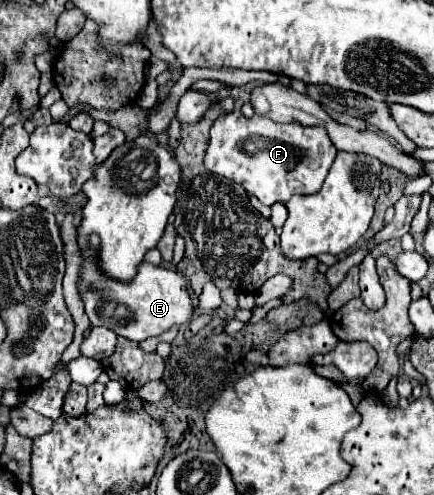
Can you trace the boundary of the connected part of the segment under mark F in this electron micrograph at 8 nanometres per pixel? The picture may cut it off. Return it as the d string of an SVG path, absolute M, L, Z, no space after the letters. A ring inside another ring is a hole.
M231 111L227 115L221 115L211 127L211 141L205 153L205 167L221 177L227 177L243 185L245 191L249 195L255 195L263 205L273 205L277 201L287 203L293 195L311 195L319 191L331 163L335 161L335 155L337 155L337 149L323 127L303 127L297 123L279 125L267 117L253 115L251 119L247 119L241 111ZM315 159L321 159L321 165L317 169L311 169L309 165Z

